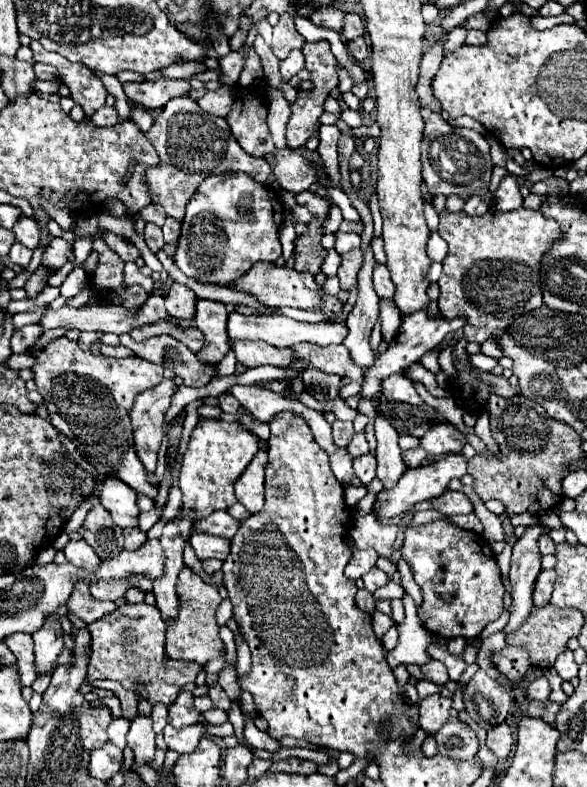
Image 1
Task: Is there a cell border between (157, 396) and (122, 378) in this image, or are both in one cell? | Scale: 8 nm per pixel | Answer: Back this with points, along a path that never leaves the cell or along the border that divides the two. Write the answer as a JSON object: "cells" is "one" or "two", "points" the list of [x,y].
{"cells":"two","points":[[147,472],[140,459],[138,459],[138,455],[136,455],[130,415],[134,408],[136,397],[144,391],[159,385],[163,378]]}

